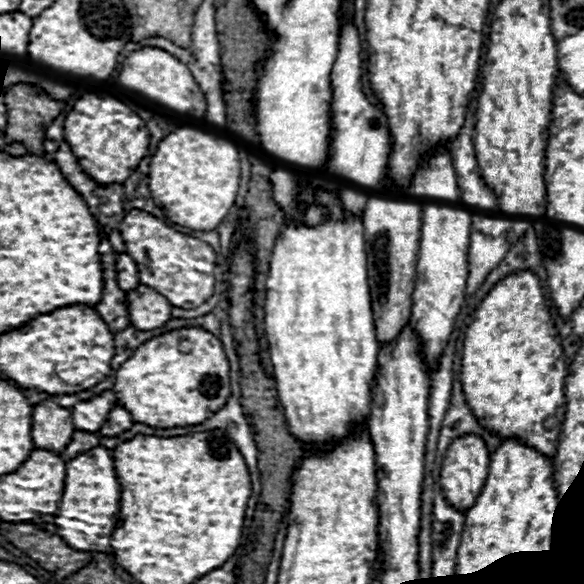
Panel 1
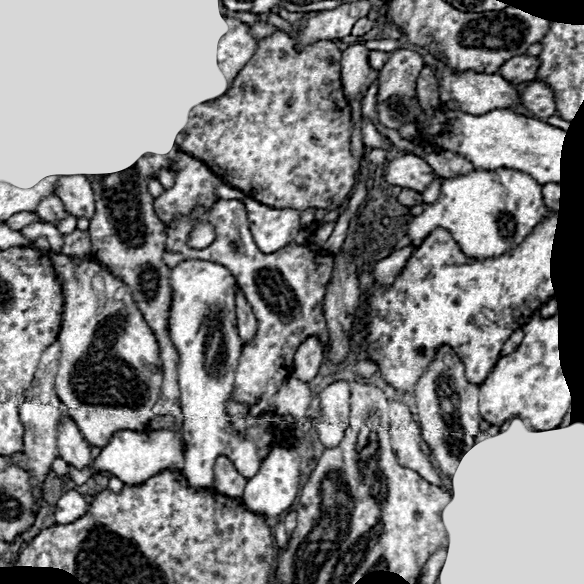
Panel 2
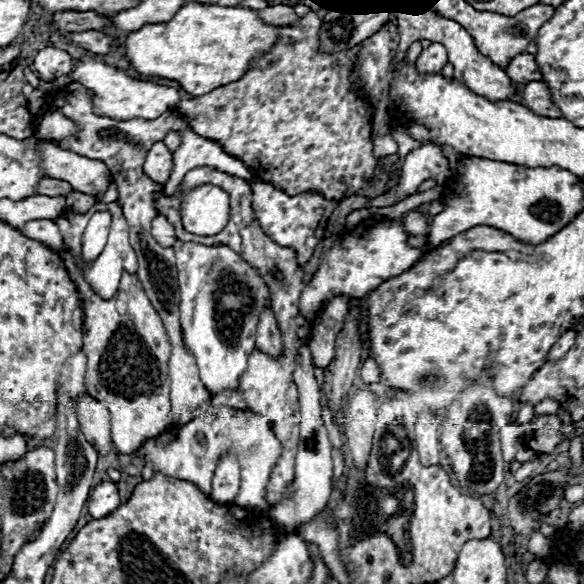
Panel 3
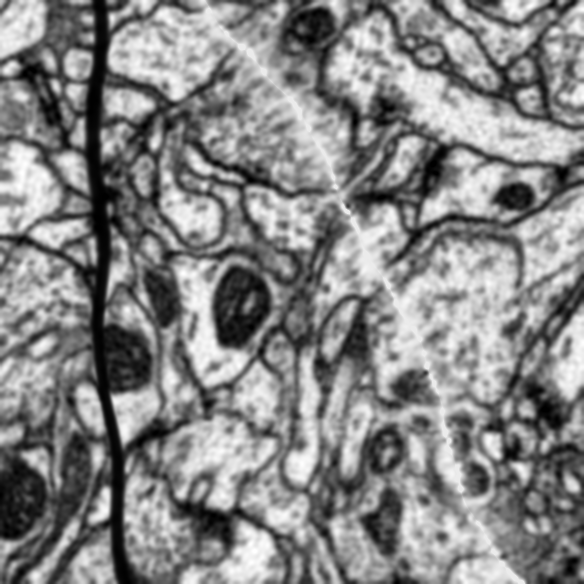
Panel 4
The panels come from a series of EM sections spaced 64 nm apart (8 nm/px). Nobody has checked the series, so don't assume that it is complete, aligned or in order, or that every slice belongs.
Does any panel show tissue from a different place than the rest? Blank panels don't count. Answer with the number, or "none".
1

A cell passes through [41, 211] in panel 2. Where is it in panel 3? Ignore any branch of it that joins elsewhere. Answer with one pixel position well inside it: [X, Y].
[54, 188]

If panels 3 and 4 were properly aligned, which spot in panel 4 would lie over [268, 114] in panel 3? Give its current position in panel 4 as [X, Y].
[250, 121]

